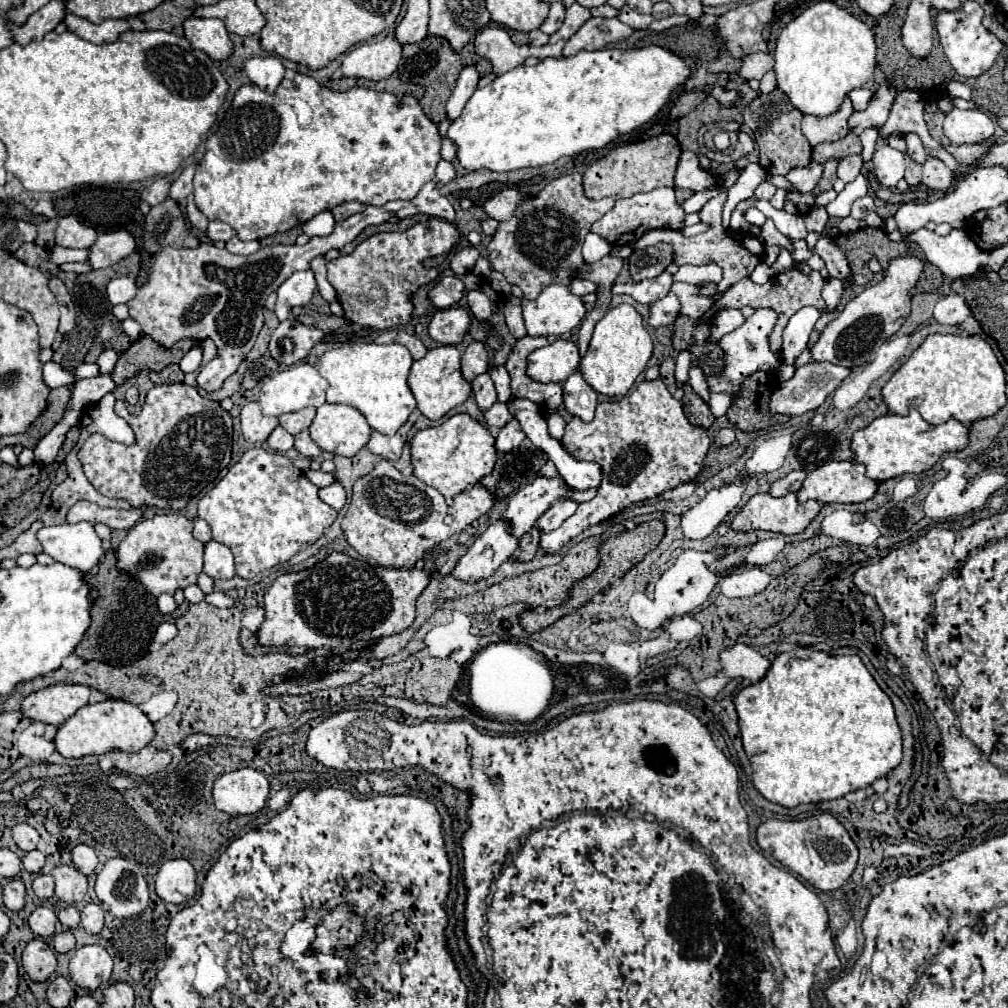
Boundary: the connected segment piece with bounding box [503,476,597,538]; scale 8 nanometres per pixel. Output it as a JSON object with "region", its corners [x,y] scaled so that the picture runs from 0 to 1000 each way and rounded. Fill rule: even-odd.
{"region":[[[533,474],[529,480],[517,484],[505,494],[505,504],[499,508],[499,516],[505,518],[505,530],[519,532],[523,526],[527,526],[533,518],[533,514],[551,498],[557,494],[566,494],[570,498],[584,498],[592,490],[590,484],[572,488],[564,486],[561,478],[551,474]]]}

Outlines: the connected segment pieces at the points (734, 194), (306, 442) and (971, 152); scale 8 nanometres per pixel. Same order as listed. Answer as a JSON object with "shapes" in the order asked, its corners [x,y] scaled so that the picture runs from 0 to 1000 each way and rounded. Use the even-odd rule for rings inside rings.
{"shapes":[[[[741,163],[741,165],[735,169],[731,181],[729,181],[725,187],[721,187],[723,196],[721,196],[719,206],[717,206],[717,224],[719,224],[719,226],[723,226],[723,214],[725,214],[727,206],[729,206],[735,198],[747,194],[749,187],[751,187],[757,179],[759,179],[759,167],[757,167],[755,163]]],[[[305,427],[293,433],[293,446],[295,446],[299,452],[303,452],[303,454],[314,454],[314,452],[320,448],[320,446],[309,437],[309,433],[307,433]]],[[[941,143],[941,145],[938,145],[938,149],[955,165],[971,163],[973,155],[977,155],[977,151],[981,151],[981,147],[983,147],[983,143],[965,143],[965,145]]]]}

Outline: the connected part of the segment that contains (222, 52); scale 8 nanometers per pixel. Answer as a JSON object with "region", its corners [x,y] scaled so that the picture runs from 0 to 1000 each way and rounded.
{"region":[[[186,18],[184,38],[191,44],[191,48],[203,52],[211,60],[225,60],[231,52],[231,42],[227,32],[223,30],[221,20],[215,18]]]}

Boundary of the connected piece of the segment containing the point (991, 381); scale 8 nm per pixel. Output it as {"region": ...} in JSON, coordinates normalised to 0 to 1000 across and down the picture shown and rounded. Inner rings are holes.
{"region":[[[924,331],[878,381],[876,399],[888,411],[910,407],[922,421],[936,421],[941,415],[963,421],[997,403],[997,369],[987,347],[973,333]]]}

